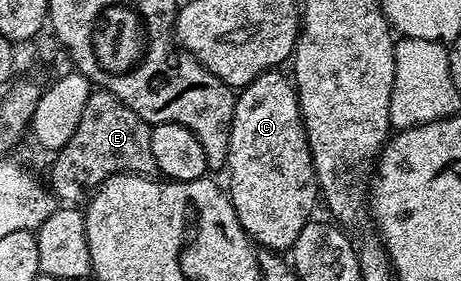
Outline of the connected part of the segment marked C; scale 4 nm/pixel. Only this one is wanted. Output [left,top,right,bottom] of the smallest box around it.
[227,71,319,251]

